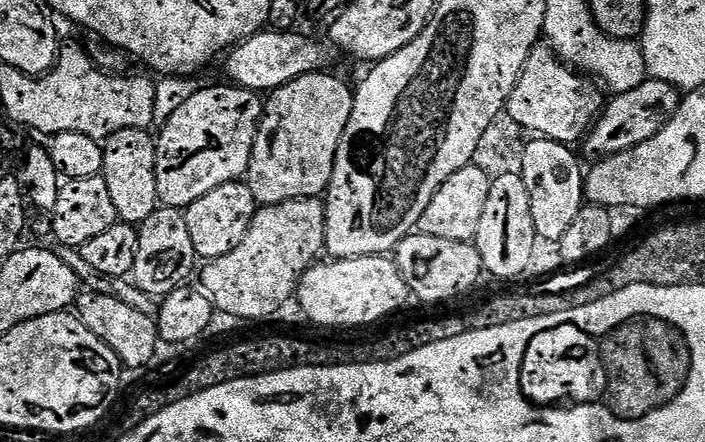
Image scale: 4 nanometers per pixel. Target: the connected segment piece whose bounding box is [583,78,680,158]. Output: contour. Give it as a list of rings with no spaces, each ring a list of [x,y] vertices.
[[[651,78],[645,79],[634,90],[613,97],[611,103],[603,107],[583,139],[585,150],[592,155],[592,158],[628,152],[634,146],[656,136],[679,108],[679,101],[679,91],[671,84]]]

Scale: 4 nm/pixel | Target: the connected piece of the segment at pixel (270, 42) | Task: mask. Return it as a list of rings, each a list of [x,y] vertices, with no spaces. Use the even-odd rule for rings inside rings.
[[[261,30],[255,36],[240,41],[227,53],[228,76],[233,85],[247,88],[257,94],[271,93],[272,89],[280,88],[299,76],[317,71],[320,64],[320,48],[311,44],[304,36],[296,36],[295,31],[276,32]]]

